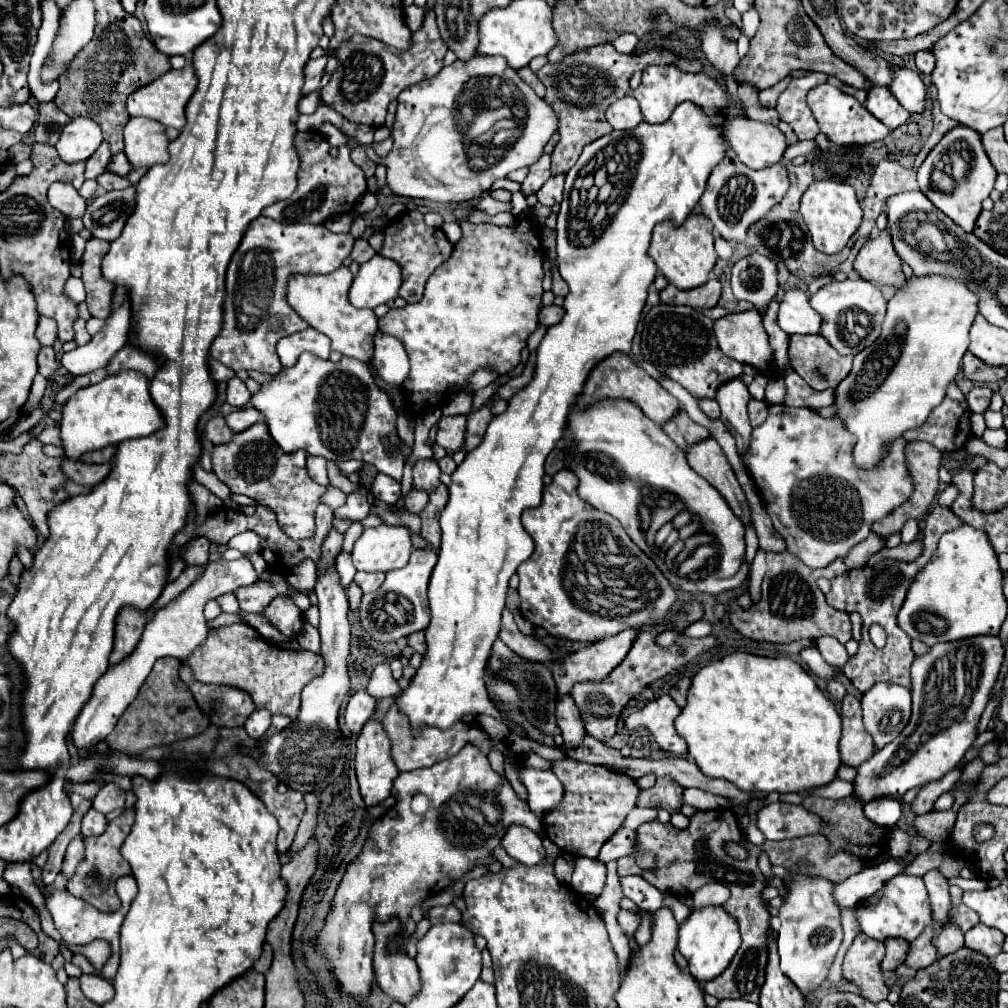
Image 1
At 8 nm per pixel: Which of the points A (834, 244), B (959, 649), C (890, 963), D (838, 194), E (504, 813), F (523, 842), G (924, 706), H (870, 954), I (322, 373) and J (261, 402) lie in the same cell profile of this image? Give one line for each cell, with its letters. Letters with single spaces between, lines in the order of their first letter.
A D
B G
C
E
F
H
I J

